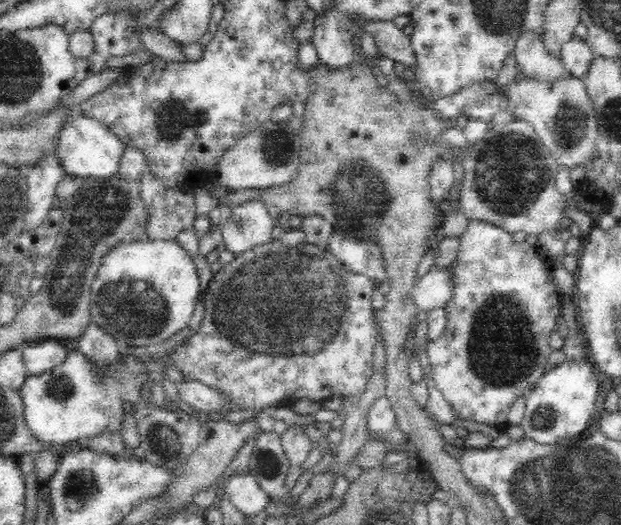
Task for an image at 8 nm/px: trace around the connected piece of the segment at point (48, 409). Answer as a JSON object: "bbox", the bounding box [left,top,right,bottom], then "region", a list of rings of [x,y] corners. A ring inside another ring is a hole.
{"bbox":[16,349,168,448],"region":[[[70,349],[70,356],[62,364],[51,368],[43,375],[38,372],[38,374],[25,376],[22,384],[16,388],[20,405],[22,405],[22,423],[32,433],[32,438],[40,442],[40,448],[58,448],[78,436],[84,436],[84,434],[92,436],[106,424],[120,429],[122,414],[129,406],[128,398],[141,398],[136,395],[137,391],[146,389],[148,400],[154,398],[163,400],[168,393],[164,389],[162,376],[163,368],[168,367],[166,364],[160,367],[158,363],[151,360],[151,363],[144,366],[144,363],[136,364],[130,358],[130,368],[128,368],[123,357],[120,358],[117,366],[116,380],[124,380],[124,382],[118,382],[118,386],[114,388],[114,380],[108,379],[103,393],[100,393],[100,389],[90,381],[90,367],[84,363],[84,357],[76,349]],[[146,368],[149,370],[147,372],[149,382],[147,384],[144,380],[142,385],[136,382],[136,375],[138,370],[146,370]]]}

